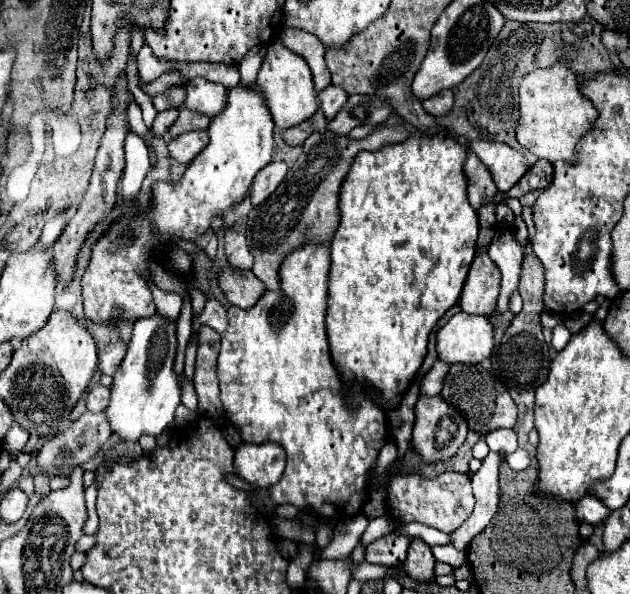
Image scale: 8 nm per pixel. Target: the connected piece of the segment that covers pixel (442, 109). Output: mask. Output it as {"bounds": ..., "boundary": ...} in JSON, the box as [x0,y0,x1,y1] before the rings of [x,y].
{"bounds":[424,92,454,116],"boundary":[[[440,92],[440,96],[432,96],[432,100],[424,100],[424,110],[432,116],[446,116],[454,106],[452,92]]]}

